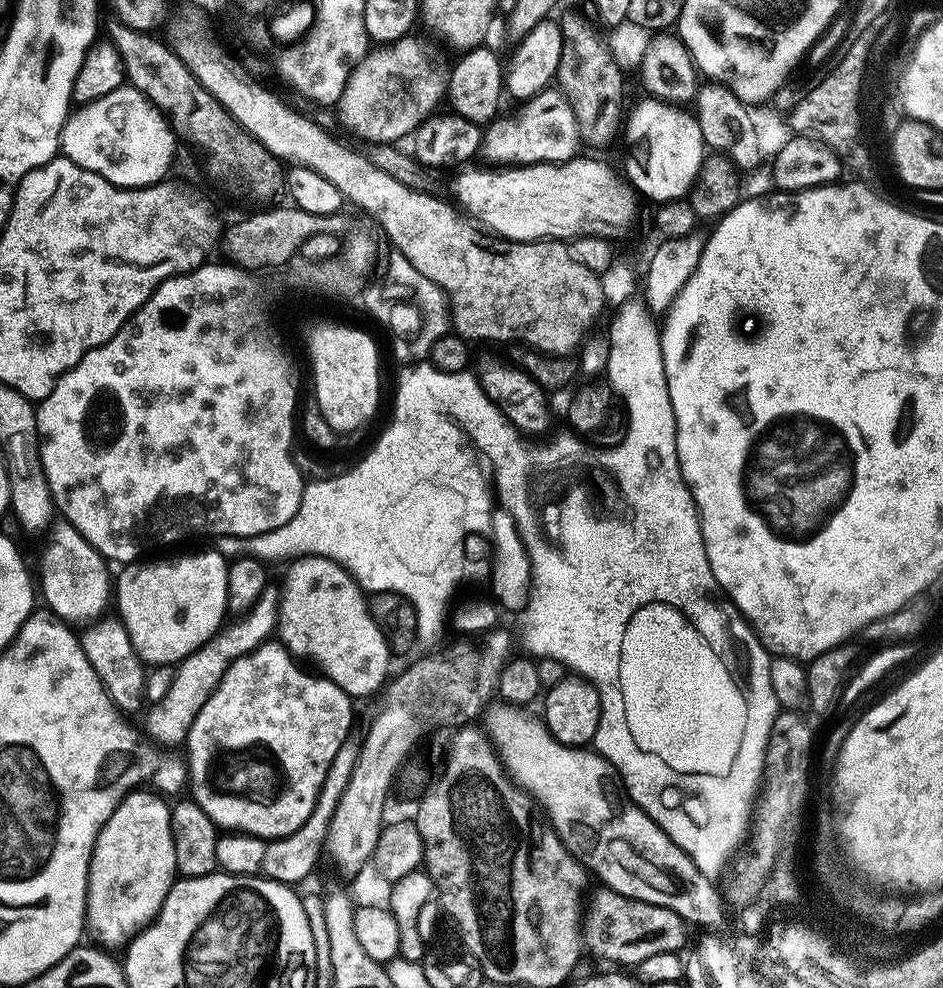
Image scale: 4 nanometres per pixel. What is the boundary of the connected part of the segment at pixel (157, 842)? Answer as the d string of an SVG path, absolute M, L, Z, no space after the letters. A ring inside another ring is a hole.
M129 791L112 817L102 826L88 867L88 897L86 898L86 928L93 932L101 945L109 949L127 945L138 932L143 932L160 914L160 908L177 879L174 842L172 841L172 814L155 791Z

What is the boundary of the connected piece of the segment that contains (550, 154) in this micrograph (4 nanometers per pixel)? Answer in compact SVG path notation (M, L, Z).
M549 86L536 96L523 101L513 116L501 115L483 129L482 156L492 166L555 164L573 159L581 151L580 135L574 112L559 87Z

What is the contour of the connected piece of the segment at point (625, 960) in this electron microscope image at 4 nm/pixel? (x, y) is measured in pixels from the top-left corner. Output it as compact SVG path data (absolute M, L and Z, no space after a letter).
M603 886L597 889L592 897L587 897L582 912L582 940L587 951L589 948L594 955L604 960L613 960L616 966L635 966L654 954L679 953L680 947L687 942L689 925L674 910L626 898Z

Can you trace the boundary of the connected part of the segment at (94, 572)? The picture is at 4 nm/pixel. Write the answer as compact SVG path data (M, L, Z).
M63 518L57 519L47 529L46 535L38 586L42 588L49 611L72 624L78 620L86 622L100 618L107 611L105 608L107 604L109 607L112 598L112 576L108 574L107 561Z

